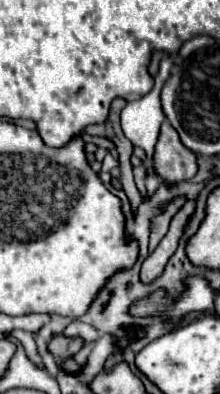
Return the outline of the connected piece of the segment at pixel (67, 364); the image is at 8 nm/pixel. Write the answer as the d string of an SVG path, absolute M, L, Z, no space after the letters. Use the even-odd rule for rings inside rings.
M68 356L68 358L62 360L58 366L60 366L60 370L64 370L66 374L74 374L74 376L80 374L82 368L84 368L84 364L82 364L82 362L76 362L74 356Z

